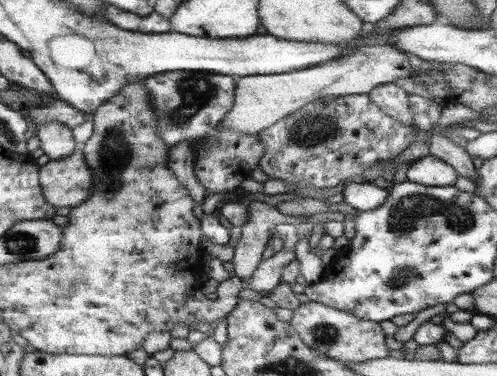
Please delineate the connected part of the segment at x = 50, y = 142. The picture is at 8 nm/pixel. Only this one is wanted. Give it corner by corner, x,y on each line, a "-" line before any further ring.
45,122
36,130
40,147
50,160
72,156
78,147
73,129
59,122

